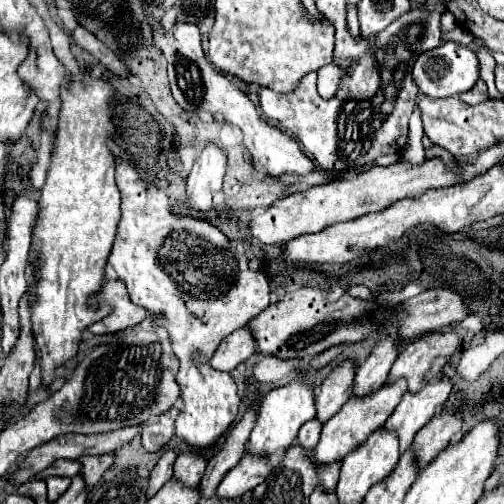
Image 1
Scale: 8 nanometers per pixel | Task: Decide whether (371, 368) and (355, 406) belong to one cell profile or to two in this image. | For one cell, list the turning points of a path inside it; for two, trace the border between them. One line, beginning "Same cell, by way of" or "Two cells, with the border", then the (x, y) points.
Two cells, with the border (353, 396), (367, 397), (368, 395), (372, 395), (372, 393), (379, 391), (384, 386), (384, 383), (387, 382)

